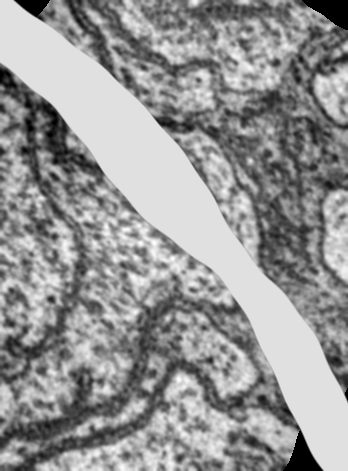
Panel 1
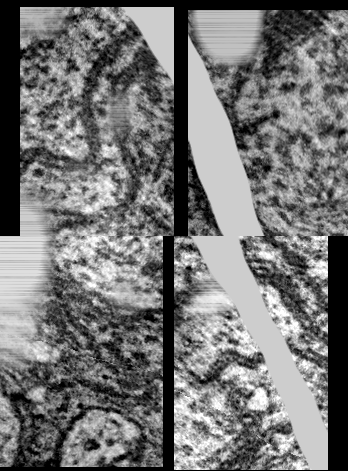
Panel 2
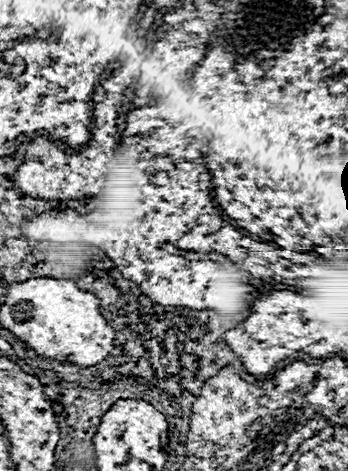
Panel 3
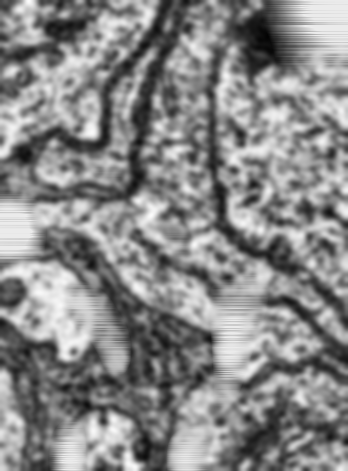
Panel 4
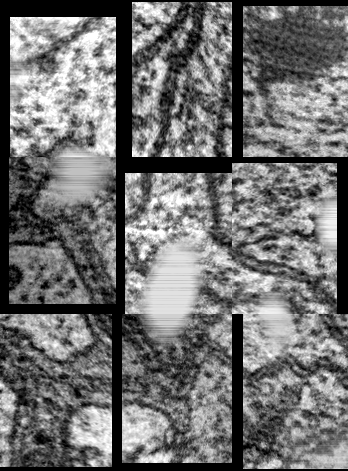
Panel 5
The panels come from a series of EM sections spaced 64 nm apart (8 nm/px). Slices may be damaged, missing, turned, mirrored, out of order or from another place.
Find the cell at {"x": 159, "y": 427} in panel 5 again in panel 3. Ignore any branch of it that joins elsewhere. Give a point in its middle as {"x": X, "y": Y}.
{"x": 128, "y": 442}

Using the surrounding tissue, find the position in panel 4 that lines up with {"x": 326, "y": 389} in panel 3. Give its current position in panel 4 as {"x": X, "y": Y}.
{"x": 305, "y": 391}

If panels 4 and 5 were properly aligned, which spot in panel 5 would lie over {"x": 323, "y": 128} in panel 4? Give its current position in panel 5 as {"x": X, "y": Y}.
{"x": 343, "y": 138}

